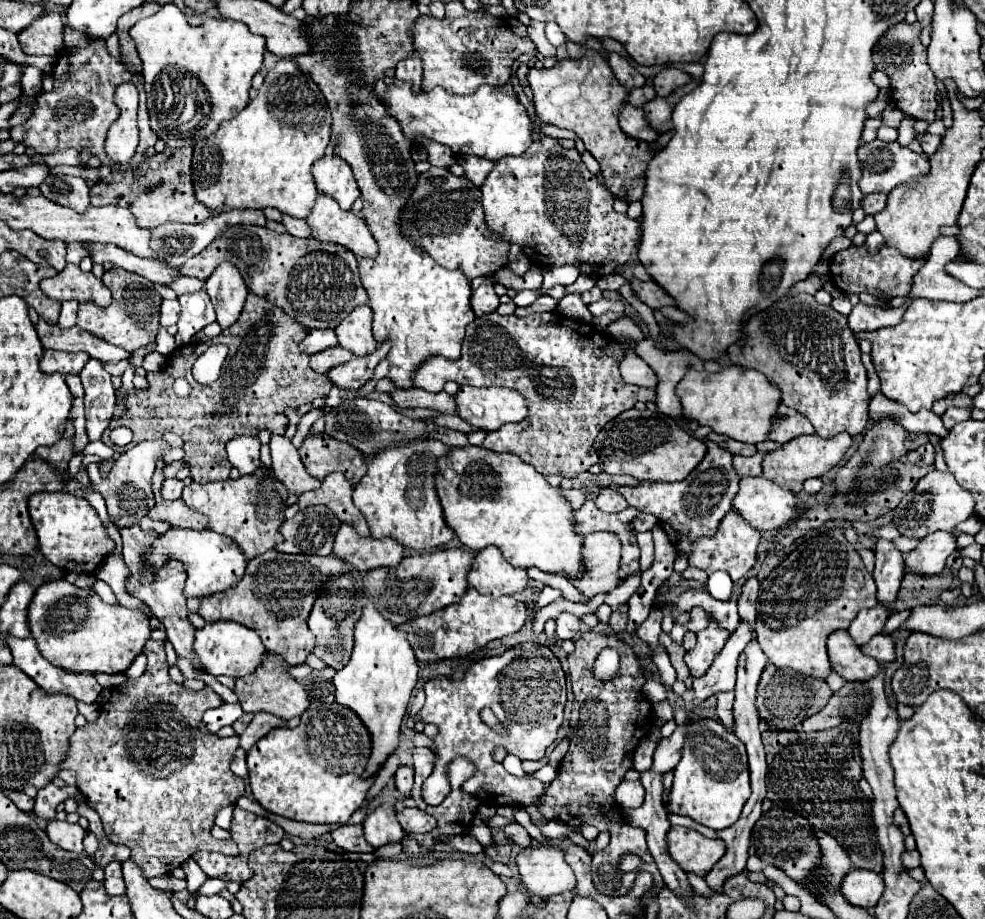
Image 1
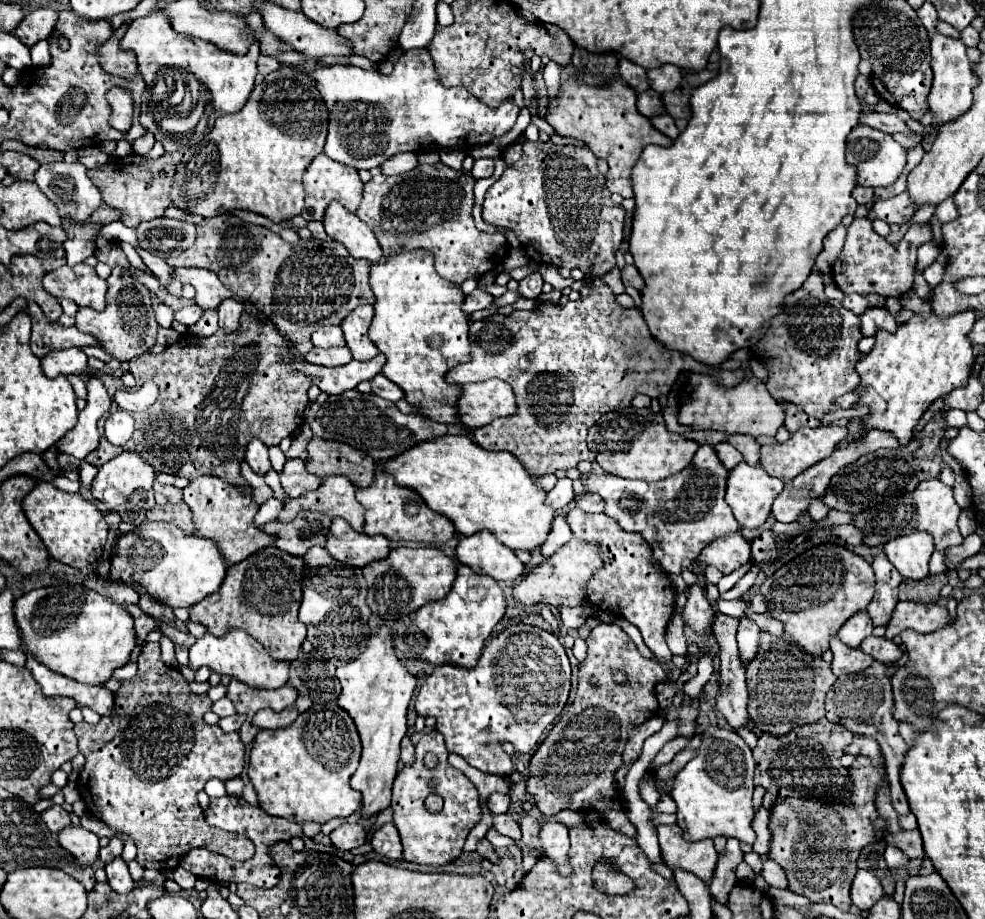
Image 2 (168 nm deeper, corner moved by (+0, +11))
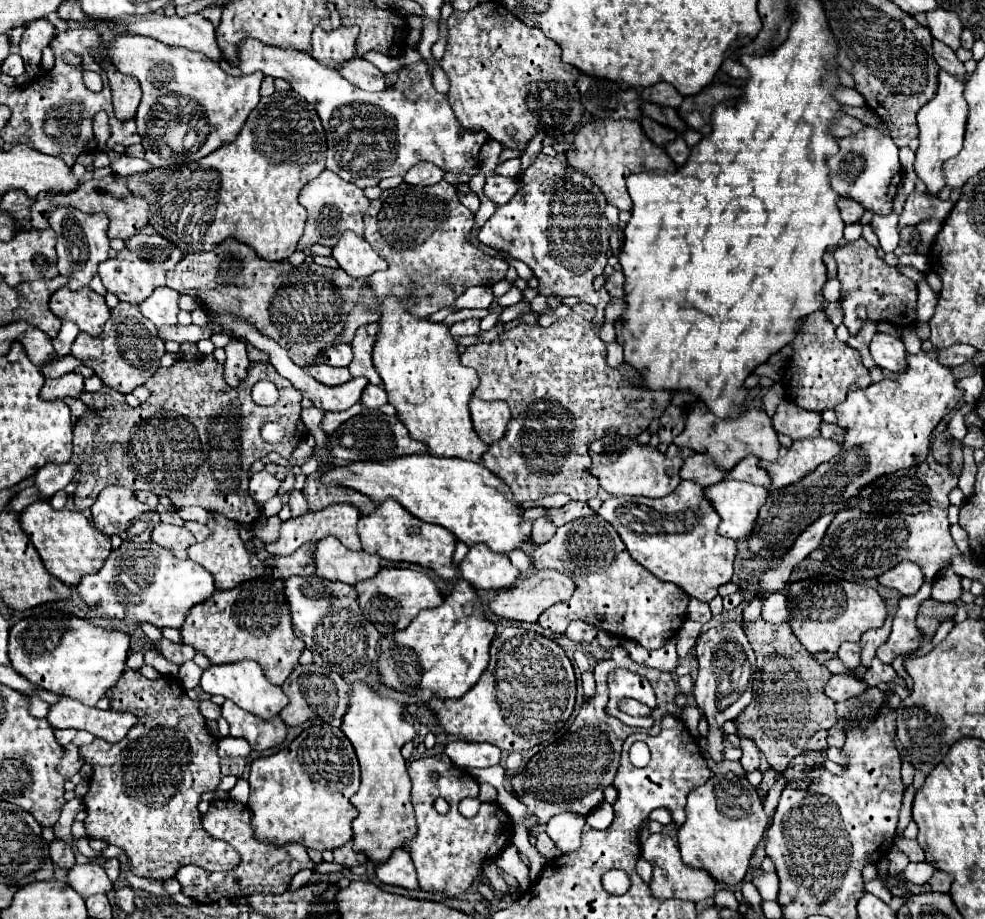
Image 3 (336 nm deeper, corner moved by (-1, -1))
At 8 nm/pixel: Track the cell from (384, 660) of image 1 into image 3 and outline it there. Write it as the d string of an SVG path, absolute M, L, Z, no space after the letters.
M351 683L349 709L343 715L341 731L353 743L361 765L361 787L351 797L359 815L353 821L353 847L379 863L391 855L393 849L403 847L415 833L415 817L411 813L411 781L407 775L401 747L415 737L413 725L403 721L405 705L379 695L371 685Z

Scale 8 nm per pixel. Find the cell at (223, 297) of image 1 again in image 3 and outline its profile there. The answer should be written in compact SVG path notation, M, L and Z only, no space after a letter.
M231 337L231 341L225 345L225 381L229 385L237 385L247 371L249 357L247 357L247 343L239 337Z

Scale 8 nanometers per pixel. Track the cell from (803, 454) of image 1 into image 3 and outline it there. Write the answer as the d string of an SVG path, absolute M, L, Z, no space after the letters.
M825 437L793 441L785 457L779 457L777 461L759 461L759 467L769 473L771 487L781 489L801 481L819 465L829 463L831 457L839 453L839 449L841 447L837 441Z

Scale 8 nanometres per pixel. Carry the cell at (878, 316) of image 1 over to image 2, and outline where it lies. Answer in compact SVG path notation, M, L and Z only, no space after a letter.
M870 307L860 319L862 319L862 335L864 337L876 335L878 329L884 329L888 333L894 333L898 329L894 317L882 307Z

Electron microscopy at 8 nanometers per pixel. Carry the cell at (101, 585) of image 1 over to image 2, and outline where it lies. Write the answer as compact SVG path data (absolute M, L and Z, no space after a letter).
M139 605L126 606L128 612L134 618L135 632L137 636L137 643L145 643L145 638L149 632L156 628L155 620L146 615L139 607Z

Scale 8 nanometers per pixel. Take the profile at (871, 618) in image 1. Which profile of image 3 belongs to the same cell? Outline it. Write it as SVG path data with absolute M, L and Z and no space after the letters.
M853 641L843 643L837 651L837 657L845 663L847 669L855 669L861 663L861 643L853 643Z

